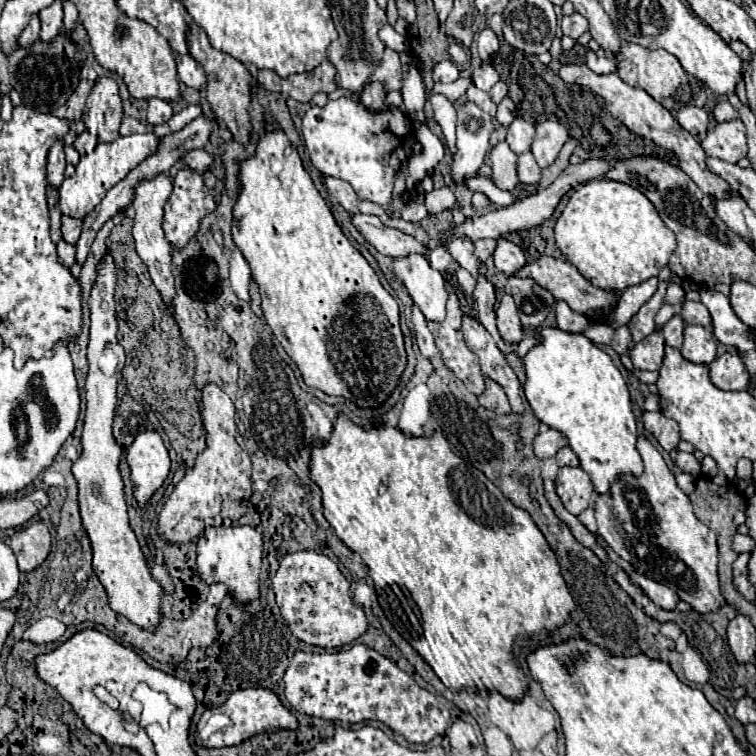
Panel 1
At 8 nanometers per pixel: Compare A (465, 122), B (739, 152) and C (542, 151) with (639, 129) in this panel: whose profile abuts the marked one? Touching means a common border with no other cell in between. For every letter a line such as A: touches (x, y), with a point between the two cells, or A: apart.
A: apart
B: touches (702, 147)
C: apart

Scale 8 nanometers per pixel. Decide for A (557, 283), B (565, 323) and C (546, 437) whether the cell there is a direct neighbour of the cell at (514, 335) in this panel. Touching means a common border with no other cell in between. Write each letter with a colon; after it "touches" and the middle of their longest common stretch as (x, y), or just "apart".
A: apart
B: apart
C: apart

